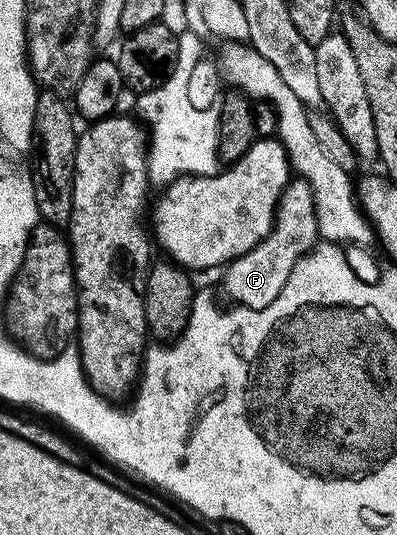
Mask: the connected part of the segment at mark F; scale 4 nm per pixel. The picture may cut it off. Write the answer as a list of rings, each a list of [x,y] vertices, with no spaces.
[[[290,180],[277,202],[277,212],[273,218],[273,228],[259,244],[242,257],[237,257],[224,266],[225,293],[242,309],[262,309],[267,307],[283,291],[291,271],[302,256],[318,244],[319,226],[317,212],[313,206],[313,192],[307,182]]]

